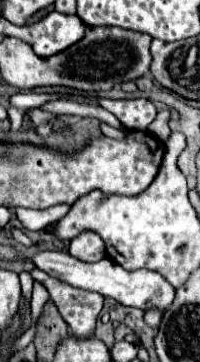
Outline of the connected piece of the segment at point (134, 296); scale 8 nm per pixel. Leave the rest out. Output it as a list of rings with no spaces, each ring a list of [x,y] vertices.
[[[42,250],[32,258],[32,264],[36,264],[40,270],[44,270],[46,274],[64,280],[68,284],[72,284],[74,288],[82,288],[82,290],[92,290],[98,292],[102,296],[114,298],[124,306],[136,306],[140,310],[146,308],[168,308],[174,300],[174,288],[162,278],[158,276],[158,272],[150,272],[150,270],[138,270],[138,272],[126,272],[120,264],[114,264],[114,260],[102,258],[100,262],[82,262],[74,256],[70,256],[68,252],[60,252],[60,250]]]

